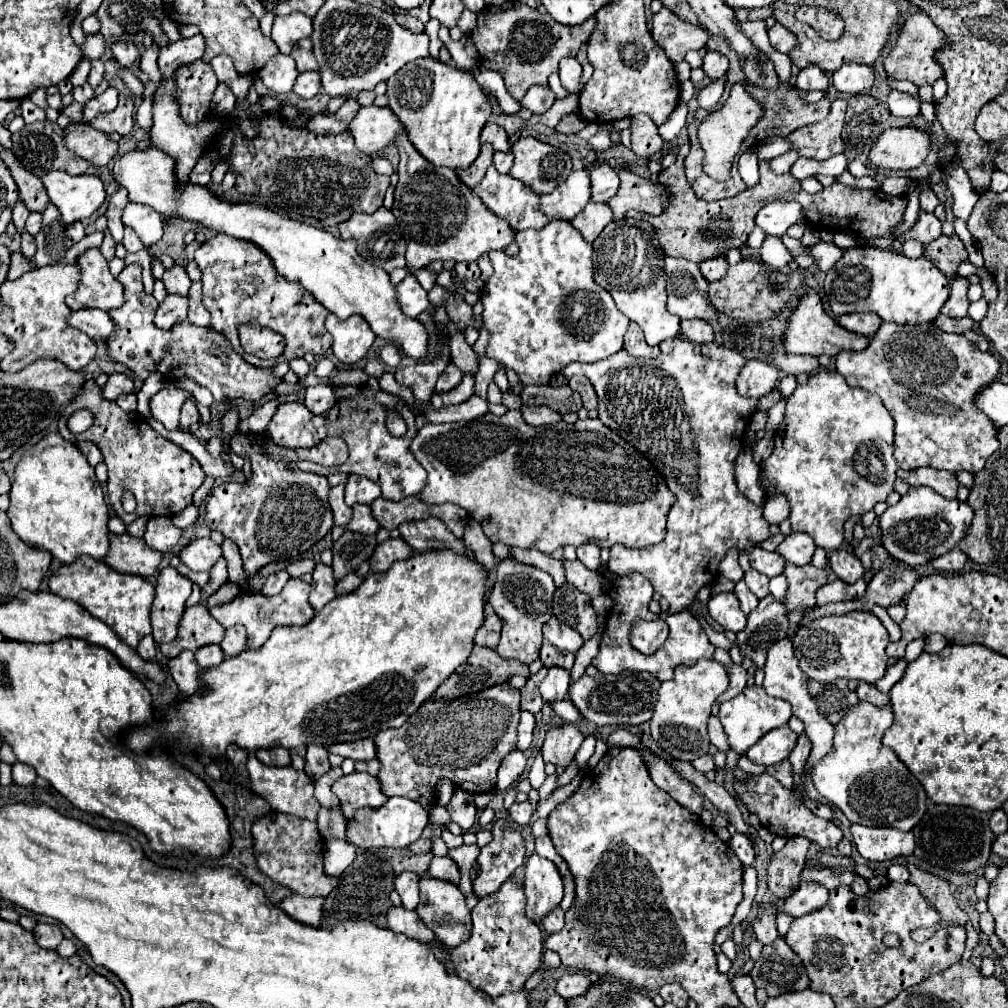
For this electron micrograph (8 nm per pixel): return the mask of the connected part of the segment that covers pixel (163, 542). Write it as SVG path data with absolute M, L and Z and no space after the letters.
M151 516L143 534L143 542L157 552L169 552L179 538L181 538L181 530L173 526L171 518L167 516L155 516L155 518Z

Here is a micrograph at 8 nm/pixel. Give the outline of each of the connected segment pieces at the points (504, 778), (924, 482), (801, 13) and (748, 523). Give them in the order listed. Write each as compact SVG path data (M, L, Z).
M519 750L509 752L503 758L501 766L499 766L499 780L497 780L497 786L495 788L499 792L505 792L523 774L525 766L527 766L527 758L525 758L523 752L519 752Z
M919 468L913 472L899 470L897 476L903 478L905 482L909 482L911 486L929 486L945 498L955 498L957 488L959 488L955 474L945 472L945 470L935 470L935 468Z
M804 5L796 10L795 16L825 40L839 40L839 36L843 36L843 18L833 10Z
M675 338L661 344L661 354L657 358L635 358L621 350L607 360L593 364L575 362L563 368L567 378L579 372L589 378L599 398L599 420L643 452L655 464L655 468L659 468L669 490L677 496L677 502L669 510L667 534L661 544L633 552L625 552L625 546L613 546L607 562L609 570L615 574L641 572L653 584L655 592L669 600L669 614L689 608L689 604L695 600L695 594L719 576L719 562L725 558L729 548L737 548L741 544L741 550L747 550L771 536L769 524L761 512L763 508L755 506L739 492L733 472L733 462L741 452L745 438L743 434L751 414L757 408L757 400L741 398L735 390L737 370L741 370L745 362L747 360L739 352L723 348L721 344L695 344L691 340Z

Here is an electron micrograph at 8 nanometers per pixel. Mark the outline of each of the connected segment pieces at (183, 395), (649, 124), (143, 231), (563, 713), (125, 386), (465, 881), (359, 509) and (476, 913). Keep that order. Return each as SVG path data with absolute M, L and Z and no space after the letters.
M165 382L165 386L151 398L151 414L157 418L167 430L175 430L179 426L179 410L181 404L191 398L189 390L183 390L171 382Z
M645 114L633 116L631 118L631 150L633 154L641 156L641 158L649 158L653 154L657 154L663 148L663 140L657 134L657 126L651 118L647 118Z
M129 202L121 216L123 224L133 228L135 234L141 238L141 242L149 248L163 236L163 218L145 204L133 204Z
M557 700L555 704L551 704L551 708L555 710L557 716L561 716L561 718L567 720L567 722L577 722L577 720L581 720L581 714L579 714L579 710L573 706L571 700Z
M111 374L107 384L103 386L101 394L103 394L103 398L115 402L119 396L129 394L129 392L133 392L133 380L125 374Z
M459 846L459 848L453 848L447 852L447 856L451 856L451 860L455 860L455 864L459 866L459 890L463 894L473 894L471 890L471 870L473 870L473 864L479 856L479 846Z
M355 504L353 506L353 518L347 524L349 532L359 532L363 536L371 536L379 530L379 526L375 524L375 518L371 516L371 508L367 504Z
M511 876L505 884L491 896L485 896L471 910L473 914L473 930L467 942L457 948L445 948L439 940L431 940L429 948L433 948L435 956L445 962L451 952L451 964L455 974L461 980L467 980L473 988L487 992L489 996L499 996L501 992L519 992L527 978L541 964L543 938L541 928L525 916L525 892L523 878Z

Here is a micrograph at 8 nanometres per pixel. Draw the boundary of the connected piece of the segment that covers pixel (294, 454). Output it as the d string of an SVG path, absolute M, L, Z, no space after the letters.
M235 436L229 446L235 454L251 458L253 474L245 484L225 482L213 488L205 504L205 524L239 546L247 582L251 582L265 564L291 560L303 554L333 528L333 514L327 502L327 478L295 470L289 464L295 460L311 460L323 466L339 466L347 460L347 444L339 438L327 438L309 450L291 450L279 448L267 440L267 454L261 454L259 446L251 442L249 436Z

